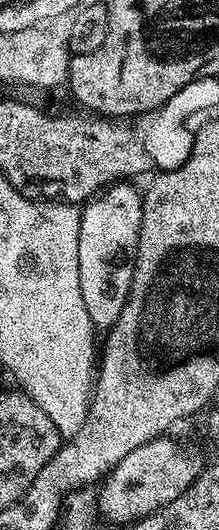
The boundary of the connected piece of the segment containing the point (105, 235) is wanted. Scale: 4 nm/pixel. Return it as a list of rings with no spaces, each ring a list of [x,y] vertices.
[[[112,184],[81,209],[79,287],[83,291],[87,315],[91,315],[94,326],[102,331],[112,329],[119,319],[129,298],[133,268],[137,262],[143,197],[129,185],[132,184]]]

